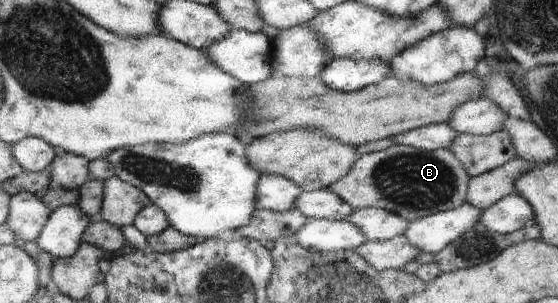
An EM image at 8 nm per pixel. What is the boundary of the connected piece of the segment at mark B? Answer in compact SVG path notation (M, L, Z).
M396 144L382 151L367 153L340 181L329 187L353 209L384 208L408 221L453 210L469 198L471 177L452 150L419 150Z

